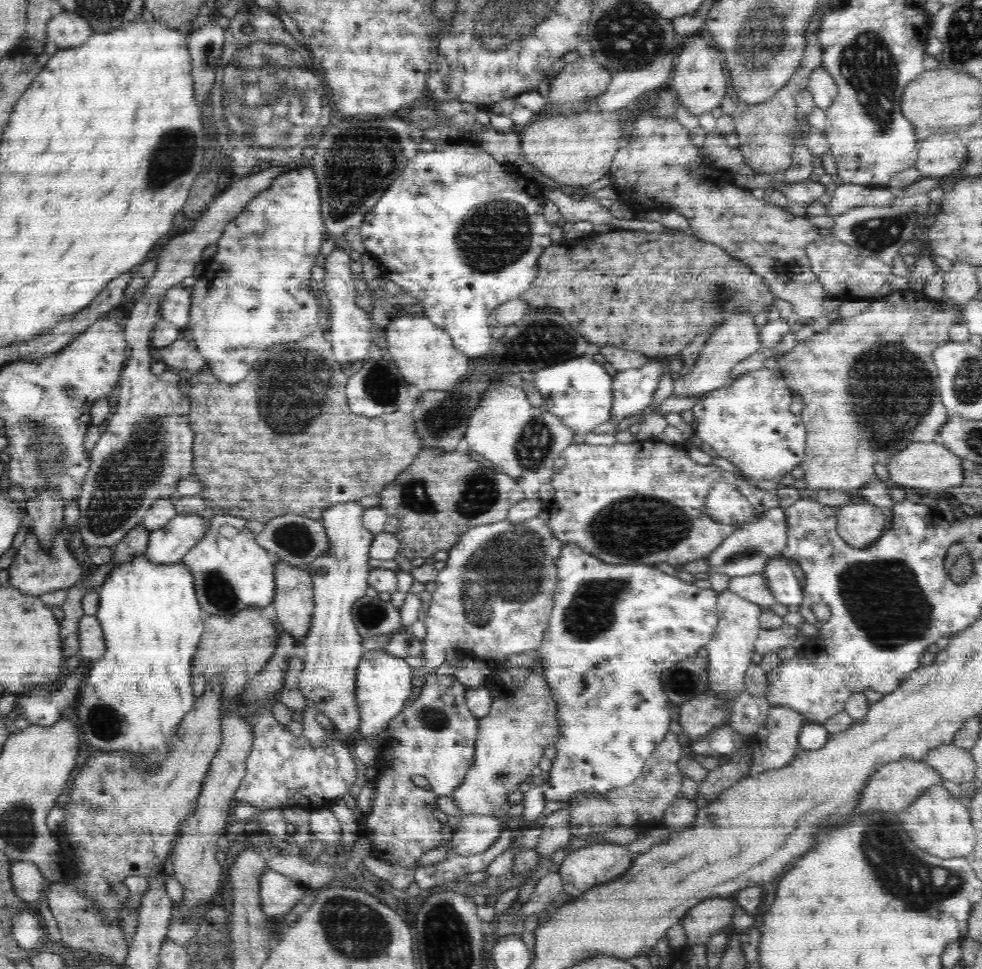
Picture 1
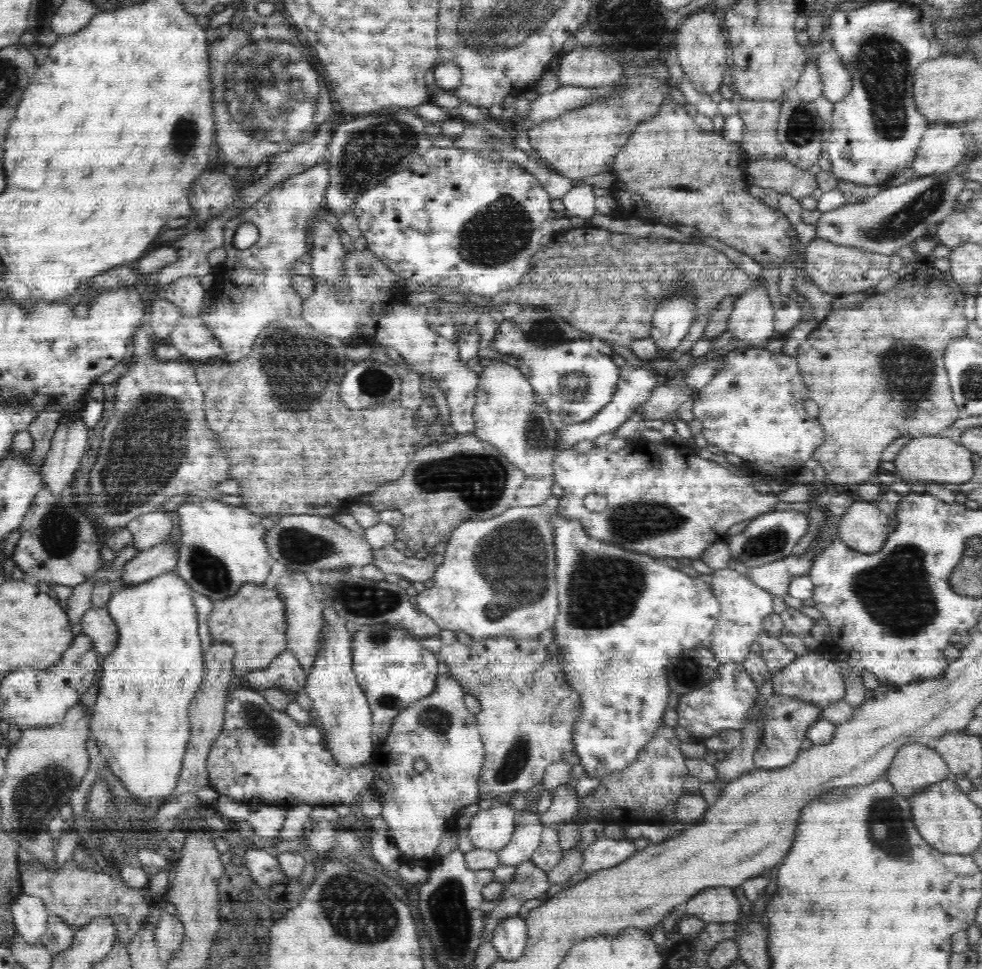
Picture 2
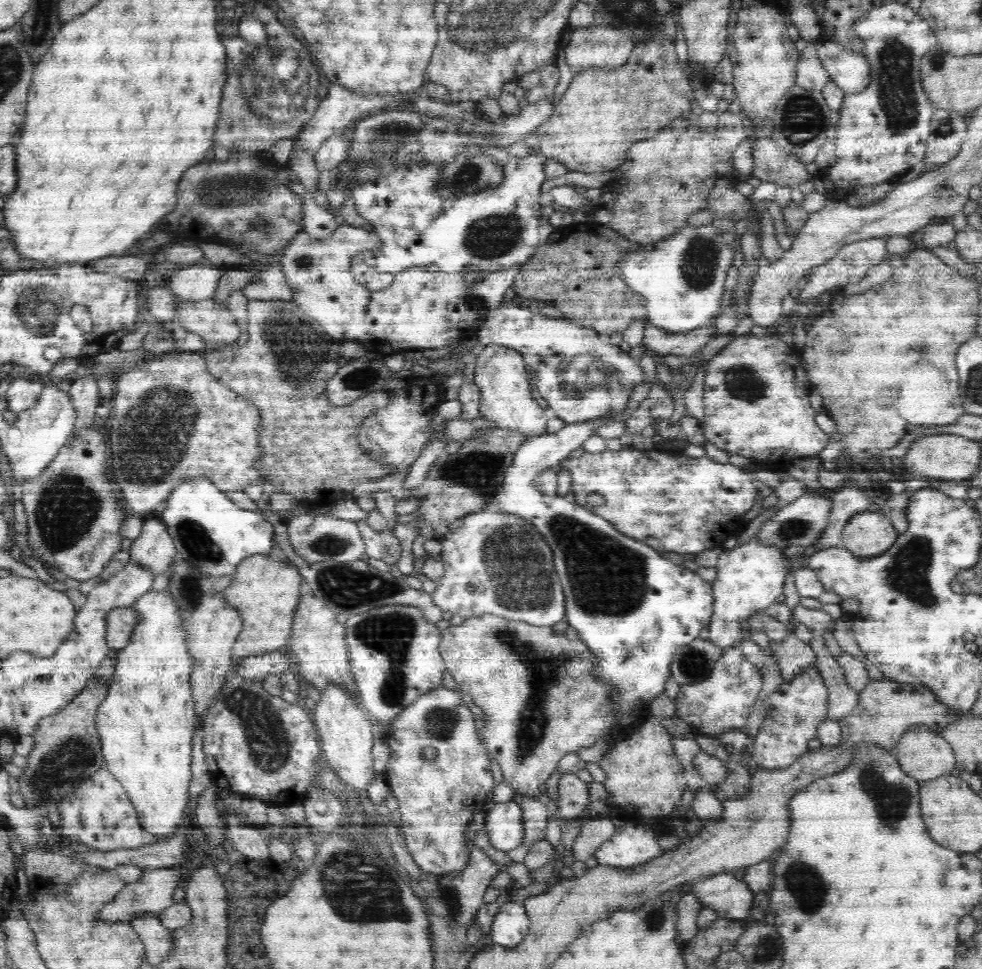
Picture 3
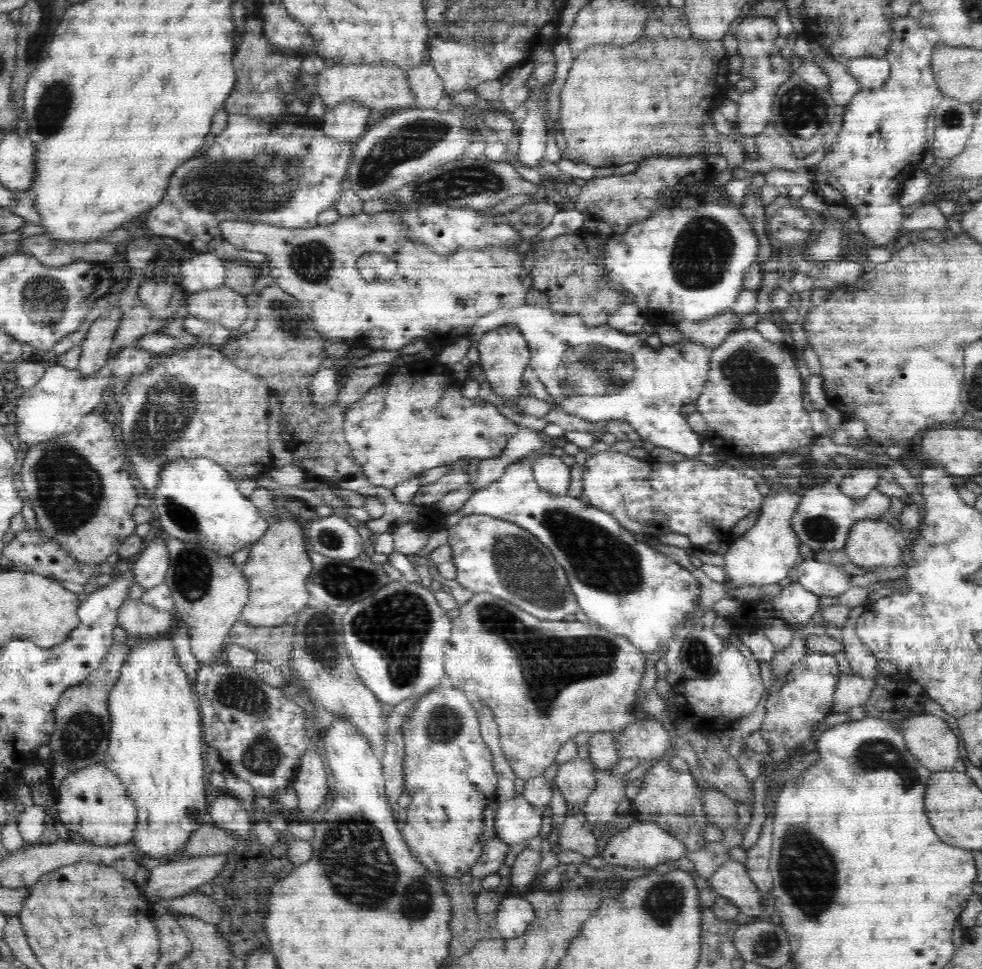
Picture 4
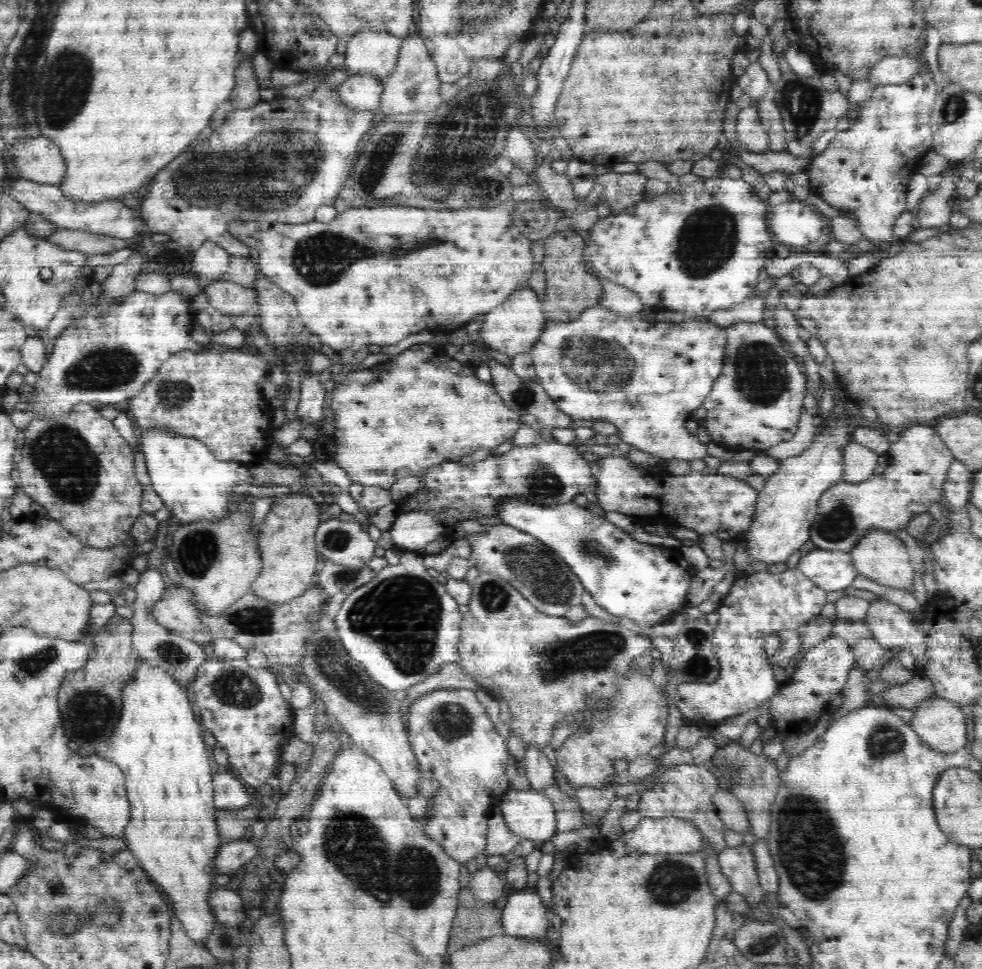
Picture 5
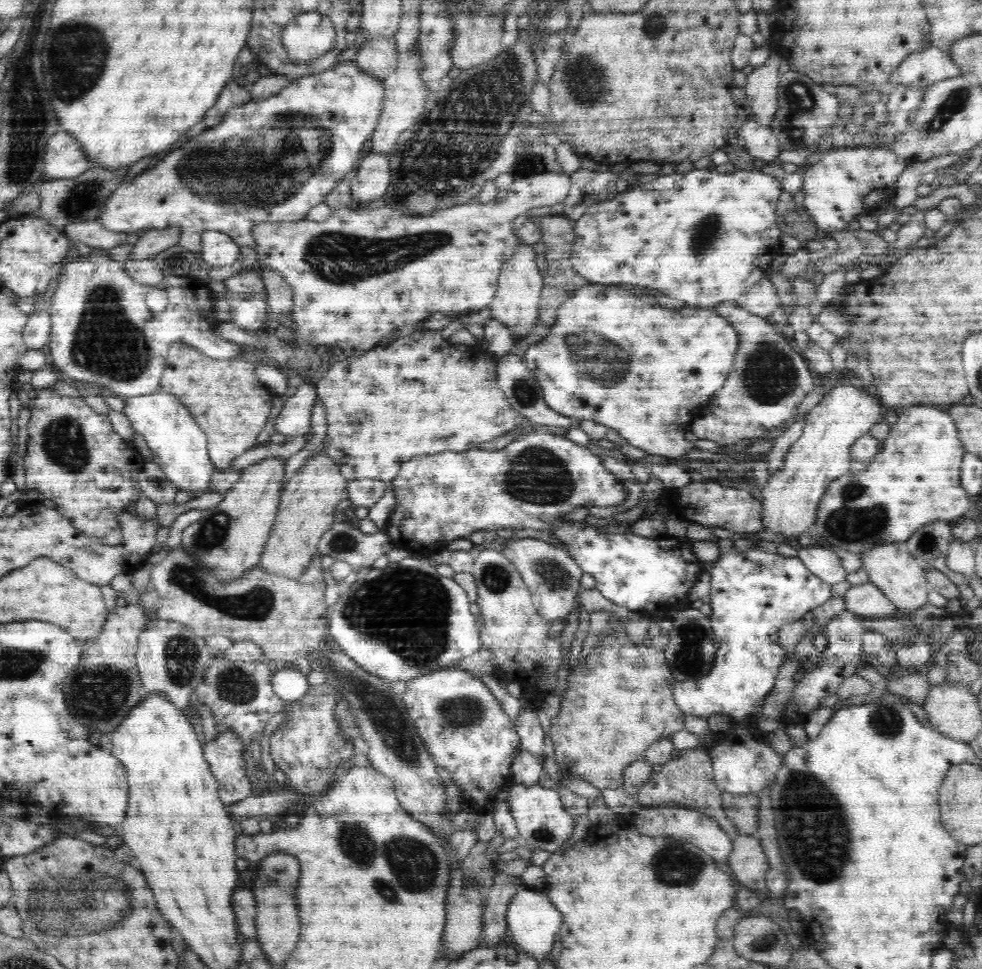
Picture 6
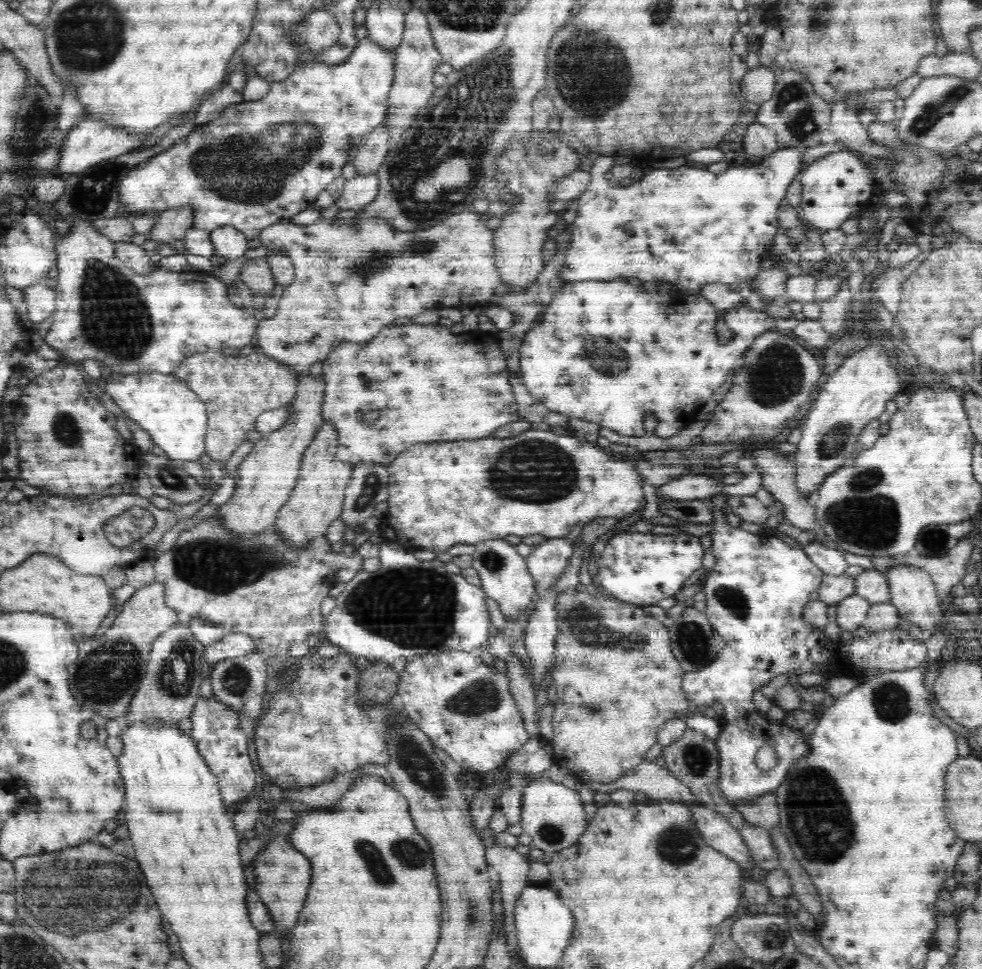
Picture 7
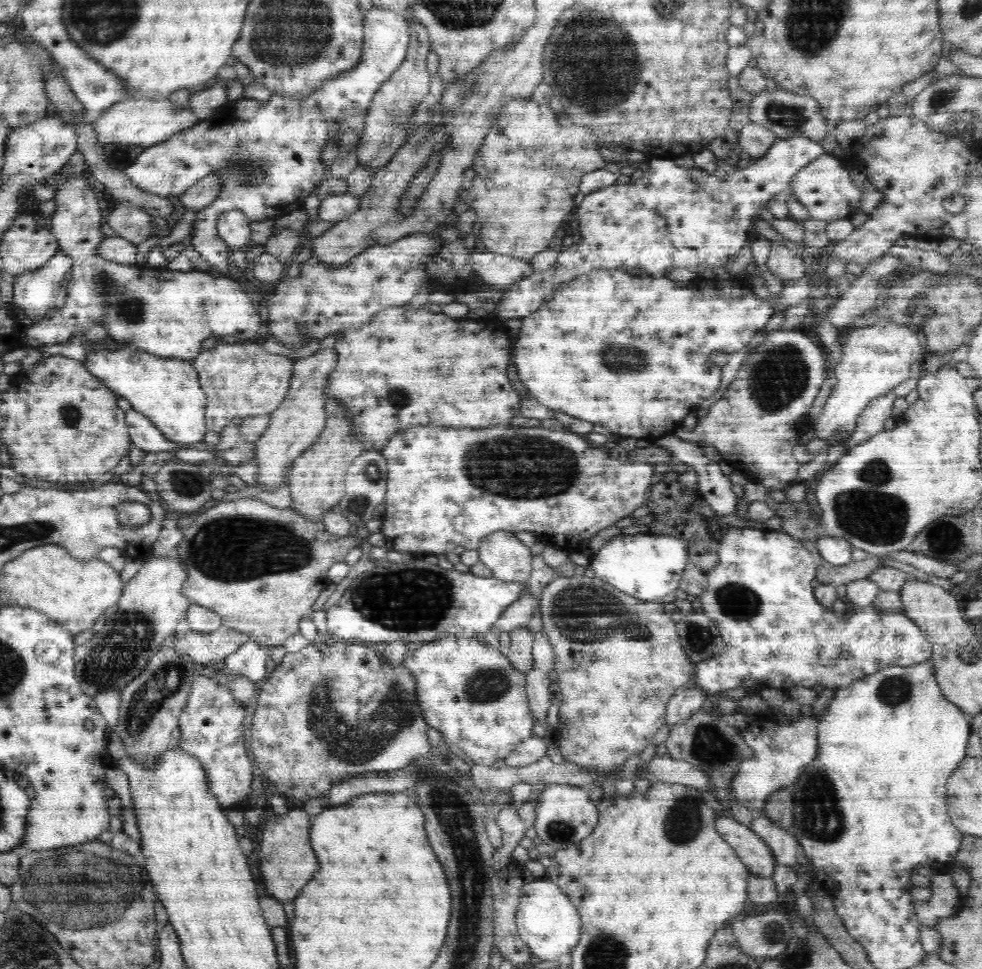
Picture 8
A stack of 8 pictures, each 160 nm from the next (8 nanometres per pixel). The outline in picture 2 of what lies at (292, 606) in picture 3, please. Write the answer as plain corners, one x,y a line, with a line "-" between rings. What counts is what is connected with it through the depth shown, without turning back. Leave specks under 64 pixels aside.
242,584
232,598
213,604
206,626
212,642
228,643
234,648
234,676
267,668
280,652
287,650
285,608
275,586

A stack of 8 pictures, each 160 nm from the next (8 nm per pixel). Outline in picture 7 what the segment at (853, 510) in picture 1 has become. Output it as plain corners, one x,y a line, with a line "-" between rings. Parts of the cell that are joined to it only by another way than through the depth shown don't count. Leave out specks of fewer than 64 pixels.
895,564
886,572
885,577
890,589
890,600
899,612
900,618
918,625
922,629
930,629
937,635
940,625
945,623
944,608
939,604
935,582
930,575
916,567
910,565

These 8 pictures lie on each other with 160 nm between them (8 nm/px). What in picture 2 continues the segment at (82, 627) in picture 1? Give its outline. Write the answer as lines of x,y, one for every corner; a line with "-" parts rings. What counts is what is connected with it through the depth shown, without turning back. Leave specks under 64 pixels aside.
106,607
88,610
82,615
79,623
81,632
92,640
98,654
106,657
114,651
118,645
118,629

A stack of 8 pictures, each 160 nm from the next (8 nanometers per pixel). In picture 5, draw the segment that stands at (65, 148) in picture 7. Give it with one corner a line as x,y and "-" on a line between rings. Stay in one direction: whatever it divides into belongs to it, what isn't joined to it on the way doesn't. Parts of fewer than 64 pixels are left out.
45,136
16,141
9,150
7,165
16,179
59,185
66,176
60,149

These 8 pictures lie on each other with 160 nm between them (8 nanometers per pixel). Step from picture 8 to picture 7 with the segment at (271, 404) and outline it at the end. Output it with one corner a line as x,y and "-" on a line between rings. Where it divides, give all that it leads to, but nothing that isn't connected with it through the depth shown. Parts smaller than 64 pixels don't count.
208,350
182,359
171,373
185,382
205,404
205,452
211,460
224,464
246,442
248,432
256,430
256,420
262,412
290,405
298,392
298,377
293,368
263,353
232,356
218,350

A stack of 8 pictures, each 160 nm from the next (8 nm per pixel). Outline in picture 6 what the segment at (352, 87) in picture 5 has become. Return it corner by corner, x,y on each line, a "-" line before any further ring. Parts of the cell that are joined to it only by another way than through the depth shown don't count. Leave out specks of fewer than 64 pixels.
376,38
360,44
356,66
374,78
386,78
398,64
395,38

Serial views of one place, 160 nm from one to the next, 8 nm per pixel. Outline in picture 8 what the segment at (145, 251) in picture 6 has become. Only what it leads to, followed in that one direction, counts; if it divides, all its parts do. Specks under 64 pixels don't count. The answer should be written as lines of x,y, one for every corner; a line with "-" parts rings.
218,174
206,176
179,196
180,204
185,211
191,210
197,214
214,204
220,190
222,190
222,177
218,177

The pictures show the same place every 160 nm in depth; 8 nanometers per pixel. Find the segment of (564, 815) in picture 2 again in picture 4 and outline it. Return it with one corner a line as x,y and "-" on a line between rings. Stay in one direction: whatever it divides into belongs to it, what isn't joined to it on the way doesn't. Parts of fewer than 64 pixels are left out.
578,755
558,767
556,786
567,805
584,807
586,798
597,786
594,769
596,767
591,764
591,758
582,760

